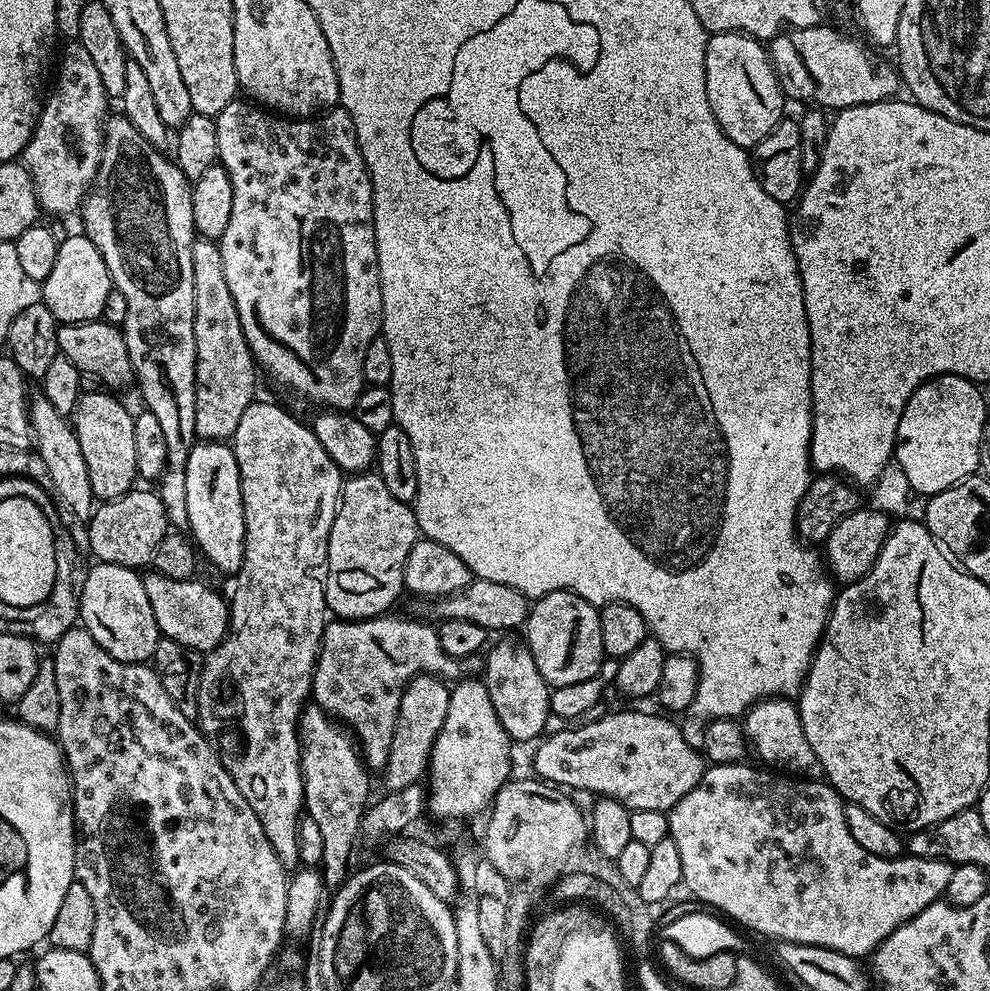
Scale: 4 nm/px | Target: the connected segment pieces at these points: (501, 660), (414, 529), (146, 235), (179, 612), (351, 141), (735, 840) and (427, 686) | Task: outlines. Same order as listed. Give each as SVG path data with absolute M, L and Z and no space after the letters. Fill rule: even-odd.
M500 638L487 649L488 662L482 679L488 685L490 700L498 714L501 726L513 742L520 740L539 741L545 735L548 716L553 715L550 685L542 678L527 643L512 638ZM492 648L492 649L491 649Z
M379 471L352 474L345 479L328 543L328 577L324 593L328 611L343 620L383 616L405 591L406 558L421 535L415 511L390 494Z
M122 114L109 119L104 126L104 149L100 155L100 165L96 171L96 178L88 195L84 197L82 205L82 217L84 216L83 235L89 236L98 246L102 258L112 275L112 283L115 291L126 294L126 322L122 325L124 341L130 354L132 371L135 383L140 383L140 392L144 395L147 411L158 418L162 425L162 432L166 434L166 446L168 450L168 468L158 481L158 491L162 502L166 506L168 523L172 526L187 525L188 515L186 514L186 474L184 467L188 461L188 455L193 444L197 443L196 434L196 343L194 342L194 262L192 261L192 241L194 239L194 214L192 213L192 185L182 174L182 170L176 165L175 159L164 157L165 153L155 148L145 136L139 132L131 122Z
M148 570L143 573L144 585L146 586L146 598L150 598L150 610L154 610L154 618L160 627L161 637L182 642L182 646L190 646L195 652L207 654L215 650L224 637L228 634L228 622L230 619L230 604L224 600L208 584L203 584L200 578L191 580L179 580L168 578L166 574L155 570Z
M237 98L237 99L234 99L234 100L232 100L232 101L230 101L230 103L228 103L228 105L227 105L227 106L226 106L226 110L222 110L222 111L221 111L221 112L220 112L220 113L219 113L219 114L217 114L217 116L215 116L215 117L214 117L214 119L215 119L215 121L216 121L216 129L217 129L217 130L218 130L218 150L219 150L219 151L220 151L220 155L219 155L219 157L218 157L218 158L219 158L219 161L220 161L220 162L221 162L221 163L222 163L222 164L223 164L223 166L224 166L224 169L225 169L225 170L226 170L226 171L227 171L227 172L228 172L228 173L229 173L229 174L230 174L230 180L231 180L231 182L232 182L232 189L233 189L233 190L234 190L234 207L233 207L233 208L232 208L232 209L231 209L231 210L230 210L230 226L226 226L226 230L225 230L225 231L224 231L224 233L223 233L223 234L222 234L222 235L221 235L221 236L220 236L220 237L219 237L219 238L218 238L218 243L219 243L219 246L220 246L220 249L221 249L221 250L222 250L222 264L223 264L223 269L224 269L224 270L226 270L226 282L227 282L227 283L229 283L229 285L230 285L230 294L234 294L234 302L235 302L235 303L236 303L236 305L237 305L237 306L238 306L238 316L239 316L239 318L240 318L240 321L241 321L241 322L242 322L242 330L243 330L243 331L244 331L244 337L245 337L245 338L246 338L246 342L247 342L247 343L248 343L248 345L249 345L249 346L250 346L250 350L251 350L251 351L252 351L252 355L253 355L253 357L254 357L254 359L255 359L255 361L256 361L256 363L257 363L257 365L259 365L259 367L260 367L260 368L261 368L261 369L263 369L263 371L264 371L264 368L265 368L265 370L266 370L266 371L268 371L268 372L269 372L269 374L270 374L270 375L272 375L272 376L273 376L273 378L274 378L274 379L276 379L276 380L277 380L277 382L278 382L278 383L280 383L280 384L285 384L285 386L286 386L286 387L288 387L288 388L293 388L293 390L294 390L294 391L296 391L296 392L297 392L297 394L298 394L298 395L300 395L300 396L305 396L305 398L306 398L306 399L308 399L308 400L313 400L313 402L314 402L314 403L316 403L316 404L320 404L320 405L316 405L316 406L323 406L323 407L324 407L324 408L325 408L325 409L328 409L328 410L352 410L352 409L355 409L355 406L356 406L356 399L357 399L357 398L358 398L358 394L359 394L359 393L360 393L360 392L361 392L361 390L362 390L362 389L363 389L363 388L365 388L365 386L366 386L366 385L365 385L365 383L364 383L364 375L363 375L363 374L362 374L362 358L363 358L363 357L364 357L364 351L365 351L365 350L366 350L366 346L370 346L370 342L371 342L371 341L372 341L372 340L373 340L373 338L374 338L374 337L376 337L376 336L379 336L379 335L381 335L381 332L382 332L382 325L383 325L383 323L384 323L384 303L383 303L383 302L382 302L382 290L381 290L381 289L380 289L380 271L379 271L379 270L378 270L378 254L377 254L377 253L376 253L376 231L375 231L375 230L374 230L374 226L373 226L373 225L372 225L372 179L371 179L371 178L370 178L370 174L369 174L369 173L368 173L368 167L367 167L367 166L366 166L366 162L365 162L365 161L364 161L364 159L363 159L363 158L362 158L362 150L361 150L361 149L360 149L360 147L359 147L359 146L358 146L358 142L357 142L357 141L356 141L356 127L355 127L355 126L354 126L354 122L353 122L353 121L352 121L352 119L351 119L351 118L350 118L350 114L349 114L349 113L348 113L348 112L347 112L347 110L346 110L346 109L345 109L345 108L343 108L343 107L342 107L342 106L337 106L337 107L335 107L335 108L333 108L333 109L331 109L331 110L328 110L328 111L325 111L325 112L324 112L324 113L323 113L323 114L320 114L320 115L317 115L317 116L316 116L316 117L315 117L315 118L285 118L285 117L284 117L284 116L283 116L283 115L280 115L280 114L273 114L273 113L272 113L272 112L271 112L271 111L268 111L268 110L265 110L265 109L264 109L264 108L263 108L263 107L260 107L260 106L257 106L257 105L256 105L256 104L255 104L255 103L252 103L252 102L249 102L249 101L248 101L248 100L247 100L247 99L244 99L244 98Z
M748 762L712 764L705 767L704 777L700 779L698 786L694 786L694 790L690 790L690 794L683 796L668 813L668 835L678 846L678 854L682 857L683 887L685 889L688 887L693 892L689 893L700 904L709 903L716 906L729 921L737 920L741 925L736 924L741 929L749 928L750 931L757 932L760 936L769 936L772 940L777 939L776 941L790 944L822 946L830 950L838 950L847 956L868 958L887 936L894 934L894 930L898 930L898 926L902 926L910 918L914 918L919 912L926 910L926 906L941 899L949 891L950 885L953 883L953 865L943 858L931 860L907 854L894 857L879 856L862 850L862 846L858 846L858 842L854 842L854 834L850 834L850 830L846 826L845 801L831 784L821 782L819 779L817 779L818 781L812 780L816 778L793 778L788 774L777 774L775 771L760 768L751 768Z
M436 674L415 676L400 699L400 713L388 751L388 763L382 774L392 792L401 791L411 784L420 784L425 779L428 765L432 763L434 744L443 730L452 698L449 685L444 685L440 679Z

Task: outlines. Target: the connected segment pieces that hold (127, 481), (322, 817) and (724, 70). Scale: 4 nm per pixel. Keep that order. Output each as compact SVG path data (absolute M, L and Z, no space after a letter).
M95 390L83 393L74 413L76 437L82 446L87 469L90 470L92 493L100 502L131 492L138 480L138 450L134 450L136 416L128 413L127 406L118 397L111 396L116 394L108 392Z
M319 706L305 707L300 713L300 769L304 779L304 812L322 834L324 886L335 890L349 875L352 843L361 835L363 816L370 804L370 769L353 733Z
M717 32L709 35L708 45L706 46L706 98L710 102L710 110L714 114L714 118L720 123L720 129L731 138L738 146L746 149L753 149L762 142L762 138L766 138L766 134L770 134L774 130L774 126L778 126L781 120L785 119L784 104L786 105L786 97L780 88L780 83L776 77L776 72L772 68L772 59L768 56L767 47L761 41L756 40L753 36L745 36L743 32Z

